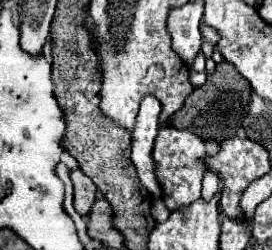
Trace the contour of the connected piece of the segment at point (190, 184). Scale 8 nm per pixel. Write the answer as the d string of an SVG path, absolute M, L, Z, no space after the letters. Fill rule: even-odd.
M174 127L160 129L152 149L152 159L156 161L156 177L162 187L162 199L170 211L190 205L201 197L204 165L200 157L204 155L206 155L204 141L194 133L180 131Z

